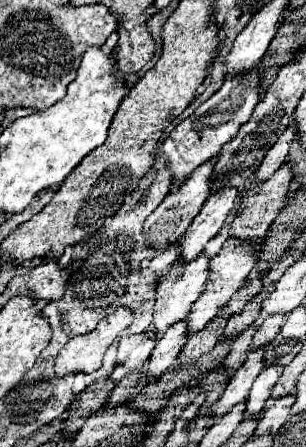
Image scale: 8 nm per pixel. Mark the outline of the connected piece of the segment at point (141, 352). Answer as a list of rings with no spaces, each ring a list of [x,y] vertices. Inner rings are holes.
[[[136,334],[136,336],[124,336],[118,344],[118,368],[122,366],[124,370],[132,372],[144,366],[148,360],[152,348],[154,348],[154,336],[150,334]]]

